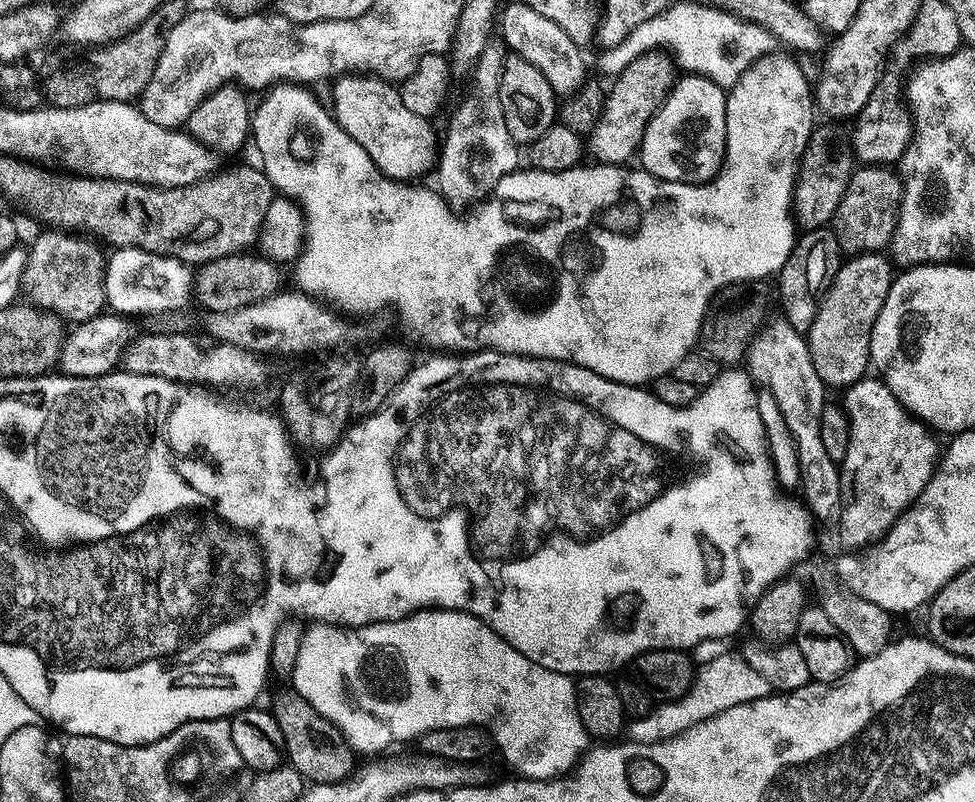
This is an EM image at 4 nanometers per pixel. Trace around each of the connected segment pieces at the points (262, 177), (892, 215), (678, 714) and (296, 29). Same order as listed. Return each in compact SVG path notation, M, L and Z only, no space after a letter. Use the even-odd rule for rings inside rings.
M228 168L205 180L176 188L180 191L180 252L177 259L189 266L199 266L214 258L243 253L251 249L248 248L251 244L253 247L257 243L266 210L270 210L274 198L274 189L267 171L256 168Z
M860 166L855 169L850 178L850 182L846 186L846 190L842 194L842 202L838 206L836 215L834 217L834 231L836 233L836 242L839 251L844 251L848 253L844 254L863 254L866 252L880 252L881 250L887 249L892 242L892 236L896 232L896 218L900 214L900 200L904 197L904 190L902 187L902 181L895 171L888 166Z
M739 651L720 652L713 660L696 668L696 677L684 696L660 702L664 704L657 703L646 715L635 717L627 725L626 736L637 744L659 744L661 740L669 740L690 730L690 726L698 726L698 722L706 718L714 718L714 714L722 714L722 710L730 710L730 706L761 700L769 692L766 678L762 678L762 674L758 674L758 670L754 670Z
M212 8L187 11L167 35L162 57L138 100L139 110L158 126L178 128L185 125L205 97L229 82L248 90L264 90L277 82L316 82L316 56L312 56L312 44L308 44L308 60L304 60L304 56L300 56L296 64L288 60L286 72L268 72L272 60L268 60L268 56L260 60L260 44L280 48L280 60L284 60L284 52L292 56L292 44L304 48L304 32L312 32L309 24L295 24L279 14L229 16ZM296 36L300 36L300 40L296 40Z

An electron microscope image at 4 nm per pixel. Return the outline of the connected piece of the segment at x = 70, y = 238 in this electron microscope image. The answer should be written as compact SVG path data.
M44 230L28 248L23 295L35 307L54 312L65 322L79 322L101 315L107 298L104 289L106 256L95 246L91 239L64 230Z

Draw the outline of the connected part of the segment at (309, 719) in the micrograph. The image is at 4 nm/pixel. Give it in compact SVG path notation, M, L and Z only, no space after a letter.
M287 691L278 693L270 705L272 717L282 730L287 763L312 784L333 784L347 780L354 771L354 752L348 747L347 740L325 716L310 706L310 702L306 702L306 698L302 698L302 694Z

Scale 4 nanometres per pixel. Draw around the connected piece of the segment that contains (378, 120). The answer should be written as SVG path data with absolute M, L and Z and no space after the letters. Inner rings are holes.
M344 74L335 81L336 85L332 88L331 111L337 124L370 154L370 158L380 167L384 175L391 180L401 182L416 182L433 171L438 164L438 136L432 129L433 121L426 116L419 116L410 110L406 110L406 102L402 102L399 91L389 81L379 79L369 74Z

